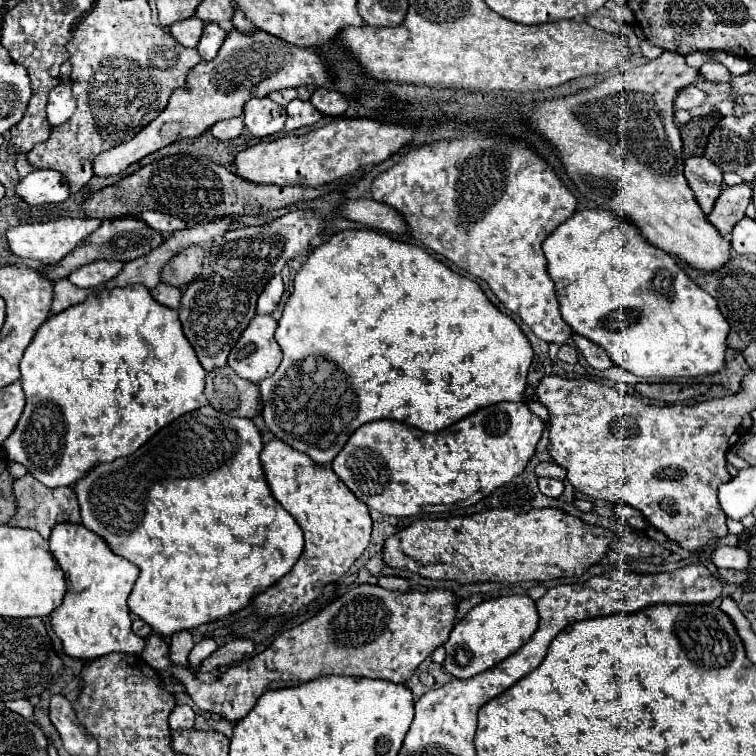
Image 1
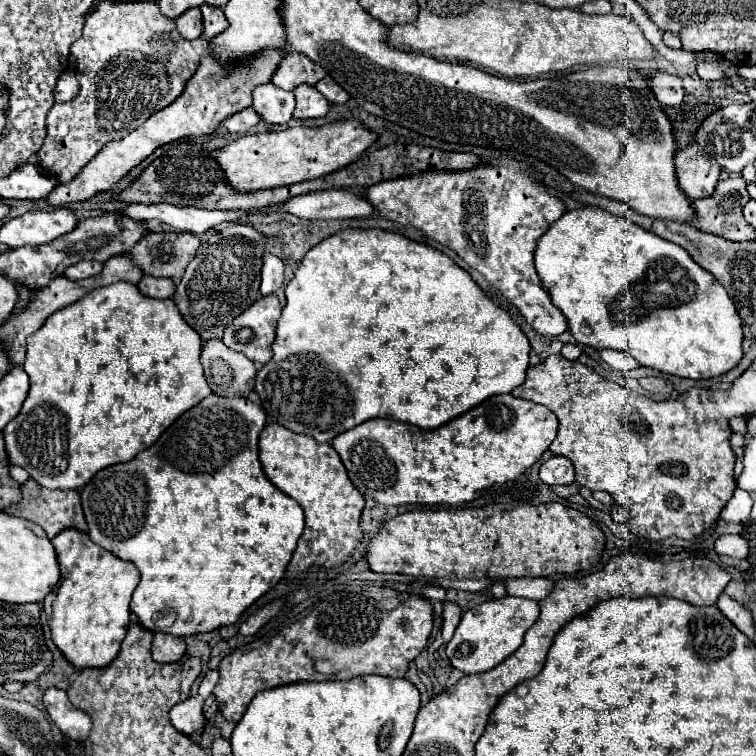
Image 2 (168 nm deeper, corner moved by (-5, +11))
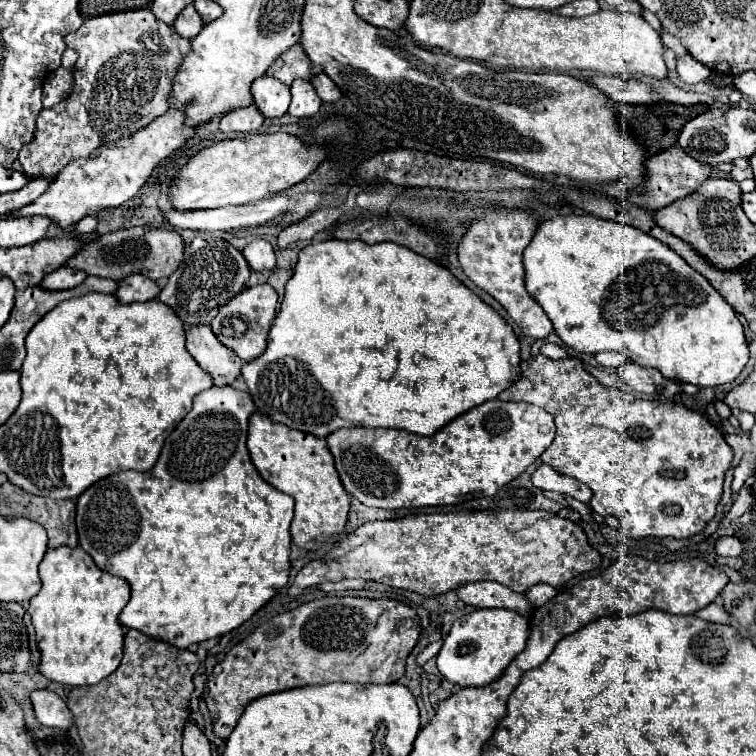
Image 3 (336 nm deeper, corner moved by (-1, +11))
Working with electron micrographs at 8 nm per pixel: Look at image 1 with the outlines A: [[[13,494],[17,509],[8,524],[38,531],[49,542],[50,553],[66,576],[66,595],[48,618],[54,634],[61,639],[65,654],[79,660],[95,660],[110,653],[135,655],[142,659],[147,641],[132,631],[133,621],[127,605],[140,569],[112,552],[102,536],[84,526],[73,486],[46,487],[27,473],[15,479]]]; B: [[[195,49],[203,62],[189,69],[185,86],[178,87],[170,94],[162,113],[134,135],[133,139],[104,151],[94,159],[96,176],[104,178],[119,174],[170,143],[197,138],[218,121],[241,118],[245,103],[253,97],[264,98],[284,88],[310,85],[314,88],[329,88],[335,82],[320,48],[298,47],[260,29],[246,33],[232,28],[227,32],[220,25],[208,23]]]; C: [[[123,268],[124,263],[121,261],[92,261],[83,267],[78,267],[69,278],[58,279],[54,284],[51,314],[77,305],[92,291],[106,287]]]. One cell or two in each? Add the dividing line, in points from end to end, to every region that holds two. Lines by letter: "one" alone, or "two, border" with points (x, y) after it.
A: two, border (80, 522), (58, 522), (50, 530), (47, 540)
B: two, border (227, 32), (216, 54), (209, 61), (203, 62)
C: two, border (69, 277), (69, 280), (77, 286), (92, 290)

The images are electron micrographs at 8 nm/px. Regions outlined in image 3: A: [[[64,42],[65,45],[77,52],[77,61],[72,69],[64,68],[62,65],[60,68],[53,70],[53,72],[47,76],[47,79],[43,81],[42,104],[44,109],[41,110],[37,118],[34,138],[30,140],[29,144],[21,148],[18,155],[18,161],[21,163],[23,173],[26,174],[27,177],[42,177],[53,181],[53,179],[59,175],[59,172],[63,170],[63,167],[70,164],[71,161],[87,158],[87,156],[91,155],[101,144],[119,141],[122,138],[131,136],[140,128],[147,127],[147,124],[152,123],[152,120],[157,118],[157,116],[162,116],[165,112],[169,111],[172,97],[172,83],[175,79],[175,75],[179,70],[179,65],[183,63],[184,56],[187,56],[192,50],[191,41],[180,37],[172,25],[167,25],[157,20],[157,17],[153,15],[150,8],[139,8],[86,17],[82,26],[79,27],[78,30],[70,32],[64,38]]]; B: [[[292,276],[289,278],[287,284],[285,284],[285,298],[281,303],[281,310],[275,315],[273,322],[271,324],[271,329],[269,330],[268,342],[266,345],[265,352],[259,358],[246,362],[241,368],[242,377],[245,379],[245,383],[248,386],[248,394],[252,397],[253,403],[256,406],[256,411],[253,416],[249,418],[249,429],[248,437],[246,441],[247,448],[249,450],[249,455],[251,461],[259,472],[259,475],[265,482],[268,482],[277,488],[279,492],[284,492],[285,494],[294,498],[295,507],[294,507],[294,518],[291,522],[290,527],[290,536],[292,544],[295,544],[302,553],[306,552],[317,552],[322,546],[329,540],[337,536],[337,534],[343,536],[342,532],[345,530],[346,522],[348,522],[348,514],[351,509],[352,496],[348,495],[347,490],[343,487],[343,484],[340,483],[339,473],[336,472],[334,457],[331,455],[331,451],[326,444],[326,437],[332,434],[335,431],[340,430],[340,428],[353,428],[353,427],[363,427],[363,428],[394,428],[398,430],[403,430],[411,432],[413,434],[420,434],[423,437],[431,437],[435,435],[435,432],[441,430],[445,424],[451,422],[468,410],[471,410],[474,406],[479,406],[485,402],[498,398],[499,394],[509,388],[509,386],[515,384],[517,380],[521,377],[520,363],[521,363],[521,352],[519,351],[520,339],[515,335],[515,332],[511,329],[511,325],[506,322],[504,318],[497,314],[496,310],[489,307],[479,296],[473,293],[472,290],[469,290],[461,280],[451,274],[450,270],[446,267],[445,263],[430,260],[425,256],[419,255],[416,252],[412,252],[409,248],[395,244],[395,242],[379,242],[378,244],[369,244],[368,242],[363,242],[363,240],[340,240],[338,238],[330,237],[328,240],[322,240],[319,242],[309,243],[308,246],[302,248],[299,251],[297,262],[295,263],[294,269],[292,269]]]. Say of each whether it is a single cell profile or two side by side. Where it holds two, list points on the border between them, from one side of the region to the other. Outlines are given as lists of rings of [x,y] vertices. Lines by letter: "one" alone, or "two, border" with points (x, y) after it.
A: two, border (72, 69), (73, 86), (69, 95), (56, 104), (44, 108)
B: two, border (256, 411), (265, 413), (273, 420), (284, 423), (289, 427), (325, 438)

